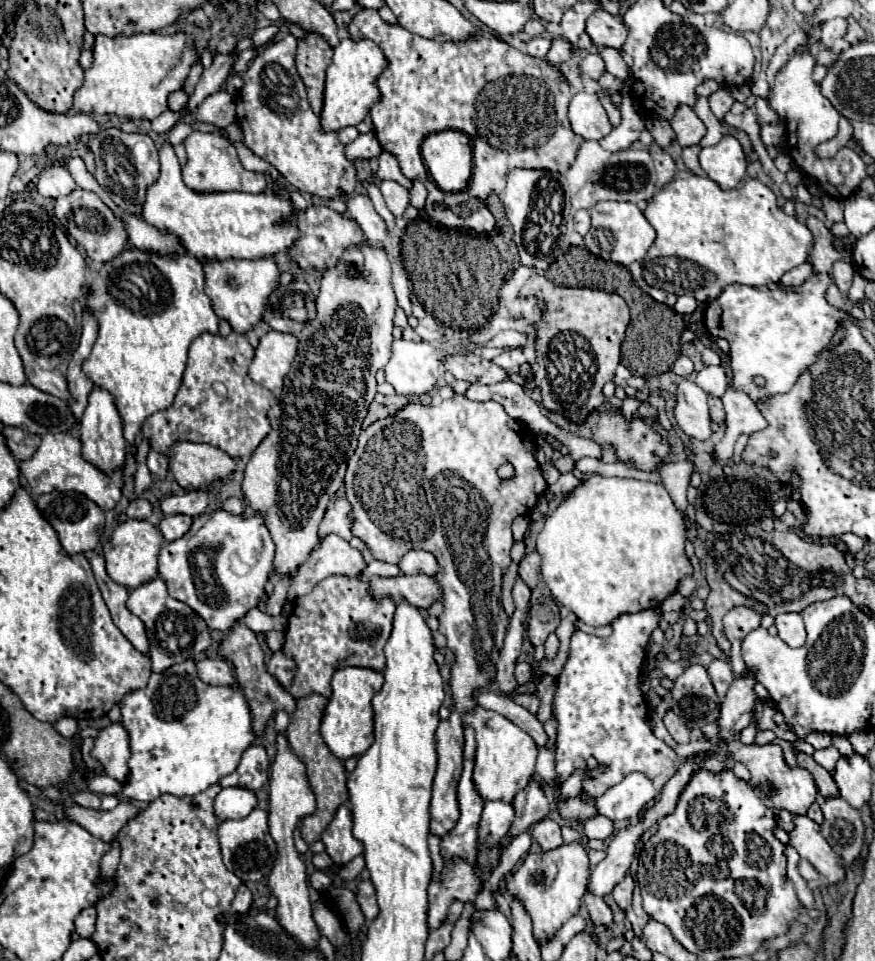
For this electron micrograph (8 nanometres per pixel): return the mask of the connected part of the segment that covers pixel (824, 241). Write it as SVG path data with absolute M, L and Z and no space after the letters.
M808 215L804 219L804 225L814 233L814 247L810 251L810 257L808 257L808 263L812 265L812 269L816 273L830 273L832 269L832 263L838 261L838 259L844 259L844 261L852 261L850 253L846 255L840 255L834 247L832 247L832 235L830 231L826 229L826 225L822 221L818 221L816 217Z

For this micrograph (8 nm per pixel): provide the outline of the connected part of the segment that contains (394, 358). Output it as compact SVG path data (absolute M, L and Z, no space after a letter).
M396 339L392 355L384 367L386 381L396 389L398 395L424 395L438 379L440 359L428 341L404 341Z

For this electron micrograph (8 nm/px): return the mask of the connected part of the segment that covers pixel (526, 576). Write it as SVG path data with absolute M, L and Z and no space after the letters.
M532 551L528 555L524 555L524 559L520 561L520 569L518 575L528 583L528 587L536 587L538 583L538 573L540 573L540 555L538 551Z

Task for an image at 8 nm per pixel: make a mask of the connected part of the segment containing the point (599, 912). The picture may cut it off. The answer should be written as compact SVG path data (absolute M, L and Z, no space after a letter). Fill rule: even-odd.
M586 893L584 895L584 903L590 911L590 919L594 925L610 925L612 923L612 917L602 917L604 913L608 913L608 907L604 909L604 901L600 897L594 897L594 893Z

